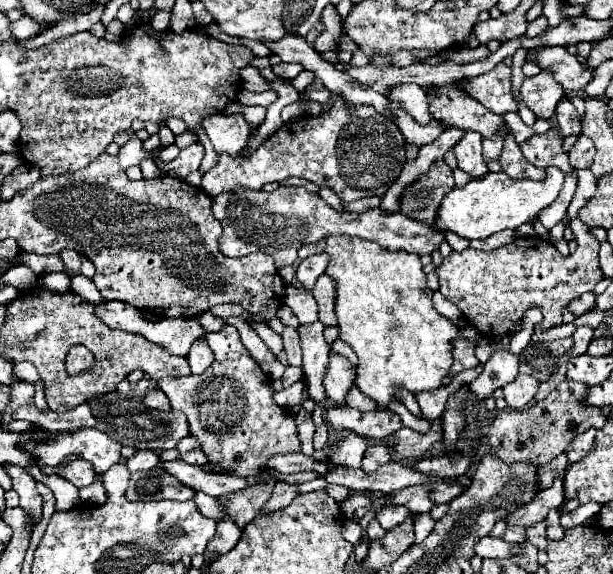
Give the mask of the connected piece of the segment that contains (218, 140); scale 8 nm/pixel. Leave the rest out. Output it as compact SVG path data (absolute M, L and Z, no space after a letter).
M213 114L205 118L203 128L211 138L217 154L229 154L229 156L241 154L243 146L251 136L251 126L247 124L243 114L233 114L233 116Z

